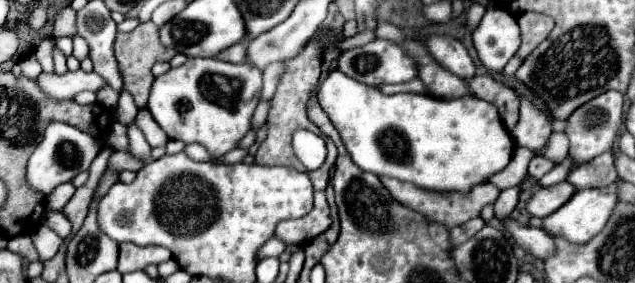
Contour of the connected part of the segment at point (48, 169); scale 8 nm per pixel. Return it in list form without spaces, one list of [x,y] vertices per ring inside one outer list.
[[[51,123],[45,131],[43,141],[39,143],[39,147],[35,149],[35,153],[29,159],[27,183],[35,191],[41,191],[43,195],[49,195],[57,185],[65,183],[65,181],[71,181],[81,171],[87,171],[101,147],[103,147],[101,139],[97,139],[97,137],[85,133],[85,131],[79,131],[73,125],[65,125],[65,123],[55,125],[55,123]]]

